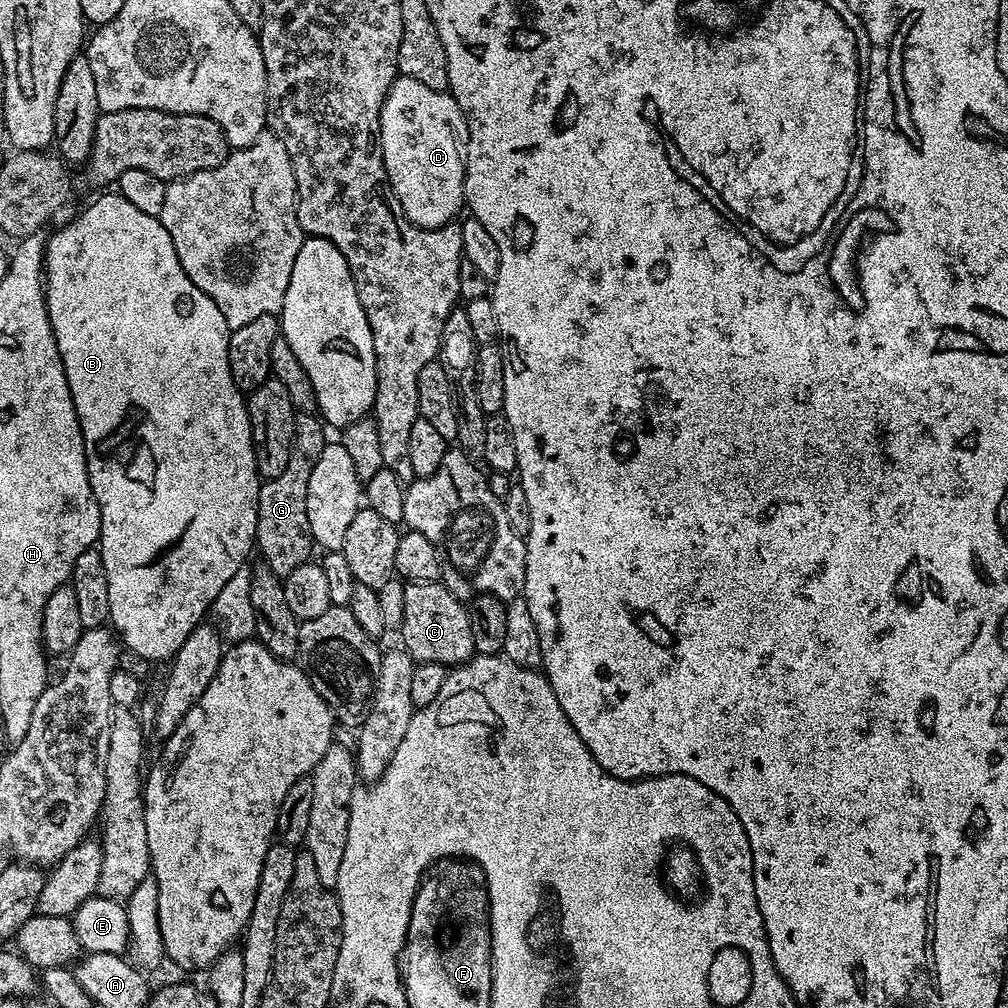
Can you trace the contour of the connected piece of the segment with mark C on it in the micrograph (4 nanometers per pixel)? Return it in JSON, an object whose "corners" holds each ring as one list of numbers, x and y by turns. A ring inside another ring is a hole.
{"corners":[[443,582,405,583,406,610,398,635,404,639,403,647,413,661,425,664,434,662,445,666,459,666,471,660,476,647,472,637,472,617,465,601,459,600]]}

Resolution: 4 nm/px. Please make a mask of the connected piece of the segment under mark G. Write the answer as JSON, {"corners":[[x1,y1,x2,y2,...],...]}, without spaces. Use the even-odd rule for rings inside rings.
{"corners":[[297,415,294,442,290,450,290,462,286,462,286,470,282,470,282,474,278,474,278,478,264,480,260,485,255,547,258,552,264,555,261,556,263,563,268,564,270,570,274,570,274,574,278,574,282,578,294,570,298,570,298,566,309,563,311,556,308,555,311,554,312,548,314,549,314,541,310,534,310,522,306,518,306,486,310,483,310,470,314,470,314,465,318,462,326,443,324,431,326,428,319,415]]}

